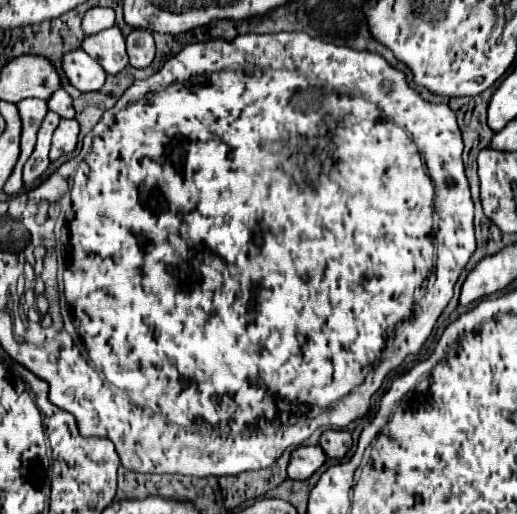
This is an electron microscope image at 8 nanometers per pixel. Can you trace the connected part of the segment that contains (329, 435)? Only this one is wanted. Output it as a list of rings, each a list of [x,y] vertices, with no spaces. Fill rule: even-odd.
[[[328,429],[320,437],[320,445],[328,457],[342,459],[346,451],[352,447],[352,435],[346,429]]]

